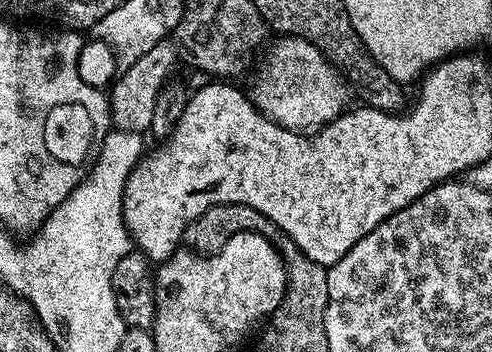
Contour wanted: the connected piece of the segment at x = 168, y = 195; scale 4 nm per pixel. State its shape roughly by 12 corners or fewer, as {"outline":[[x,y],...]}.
{"outline":[[223,80],[127,177],[140,251],[230,196],[329,268],[423,197],[391,112],[306,133]]}

